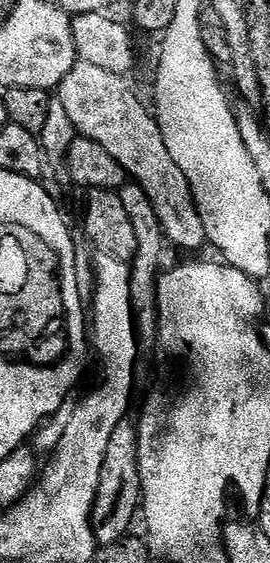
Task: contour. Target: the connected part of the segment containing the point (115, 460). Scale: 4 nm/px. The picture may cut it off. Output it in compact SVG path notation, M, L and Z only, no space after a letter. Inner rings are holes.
M131 422L121 423L110 439L109 451L102 465L100 484L96 493L96 504L92 511L92 524L96 541L100 547L125 538L132 527L132 518L137 518L142 507L140 490L140 441L138 431Z

